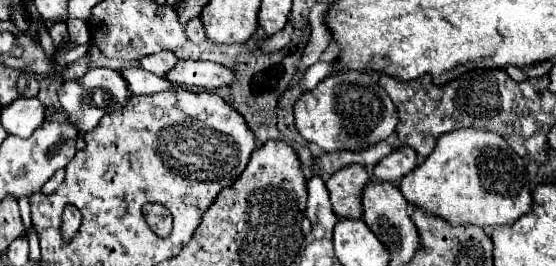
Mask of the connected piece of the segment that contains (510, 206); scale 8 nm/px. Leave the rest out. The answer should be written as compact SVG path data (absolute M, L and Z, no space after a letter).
M458 128L438 138L432 154L400 182L404 198L452 224L476 224L482 228L512 224L532 210L530 180L524 160L494 132Z

